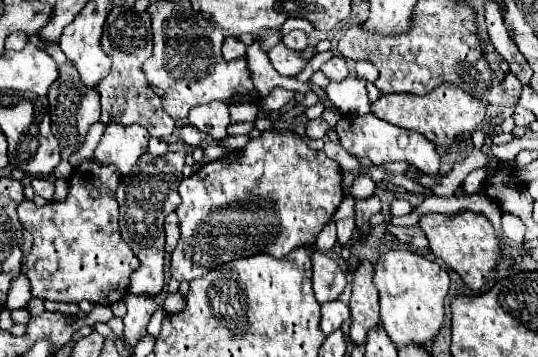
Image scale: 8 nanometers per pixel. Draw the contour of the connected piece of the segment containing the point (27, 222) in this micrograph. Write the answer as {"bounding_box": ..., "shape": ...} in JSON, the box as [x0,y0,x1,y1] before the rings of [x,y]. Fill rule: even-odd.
{"bounding_box":[19,160,139,304],"shape":[[[95,160],[81,162],[71,178],[69,178],[69,194],[63,202],[37,206],[33,200],[23,200],[19,204],[19,220],[31,232],[33,246],[31,252],[23,258],[21,272],[31,282],[31,292],[35,298],[41,300],[59,300],[59,302],[81,302],[89,300],[93,304],[115,304],[119,302],[125,292],[131,278],[131,272],[139,268],[139,258],[129,248],[129,244],[121,238],[119,232],[119,216],[117,216],[117,188],[121,184],[123,176],[117,172],[113,164],[99,164]]]}

